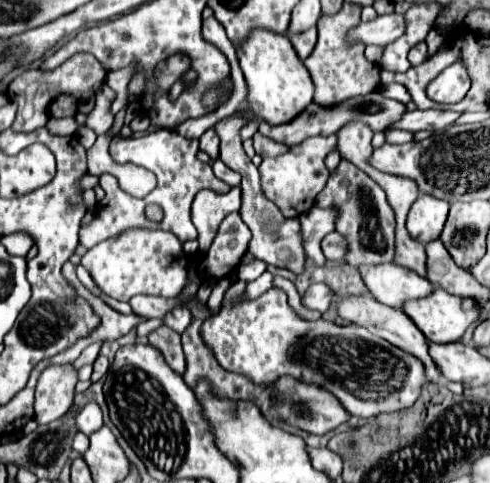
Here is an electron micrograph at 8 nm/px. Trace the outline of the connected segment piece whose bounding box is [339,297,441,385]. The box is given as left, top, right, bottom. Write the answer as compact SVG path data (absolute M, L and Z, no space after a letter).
M351 297L351 299L341 299L339 301L339 315L355 325L361 325L365 327L367 331L371 331L373 335L379 335L381 339L387 339L389 343L397 345L399 349L411 353L413 357L417 357L423 365L425 365L425 377L429 383L437 385L441 383L441 377L439 377L439 367L435 367L435 361L431 359L427 347L429 347L429 341L427 337L415 327L415 323L411 323L411 319L407 319L407 315L401 311L401 309L391 309L371 297Z

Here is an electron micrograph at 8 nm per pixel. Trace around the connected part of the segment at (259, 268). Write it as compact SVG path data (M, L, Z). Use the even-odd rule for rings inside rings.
M255 259L255 261L247 263L247 265L239 265L237 267L237 279L241 279L241 281L255 281L261 273L265 273L265 269L267 269L267 263Z

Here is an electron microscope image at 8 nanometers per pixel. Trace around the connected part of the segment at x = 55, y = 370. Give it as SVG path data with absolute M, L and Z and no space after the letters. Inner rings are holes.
M49 365L35 387L35 421L47 425L65 415L75 399L77 369L67 365Z

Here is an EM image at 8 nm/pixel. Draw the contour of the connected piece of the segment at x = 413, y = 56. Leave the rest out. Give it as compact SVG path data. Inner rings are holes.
M417 43L417 45L409 51L409 63L411 63L411 65L423 63L425 57L427 57L427 45L425 45L425 43Z

